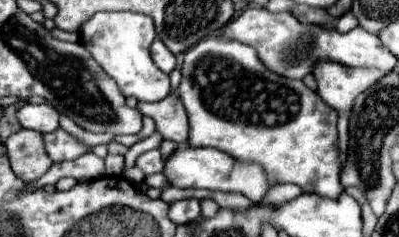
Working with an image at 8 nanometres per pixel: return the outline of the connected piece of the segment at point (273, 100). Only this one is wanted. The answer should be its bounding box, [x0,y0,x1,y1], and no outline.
[179,37,345,199]

